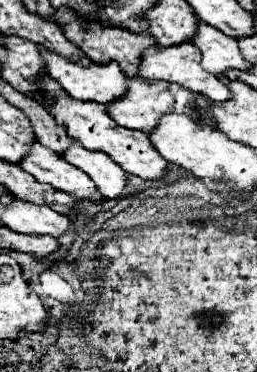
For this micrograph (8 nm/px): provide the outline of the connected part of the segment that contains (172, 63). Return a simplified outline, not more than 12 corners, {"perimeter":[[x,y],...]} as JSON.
{"perimeter":[[194,43],[150,47],[140,77],[178,83],[212,101],[232,99],[200,67]]}

